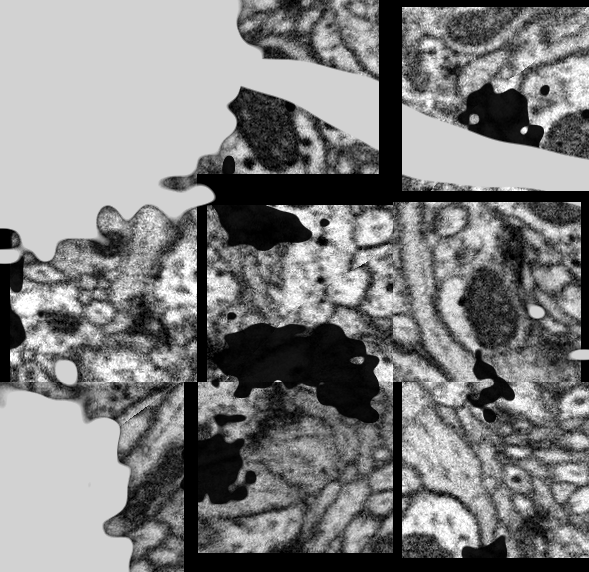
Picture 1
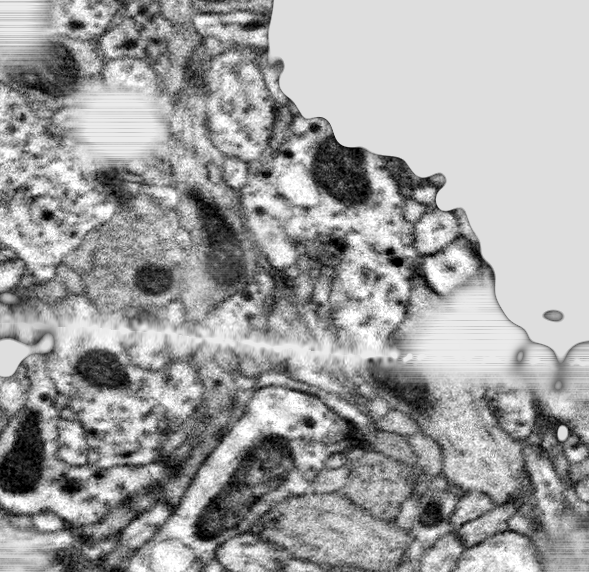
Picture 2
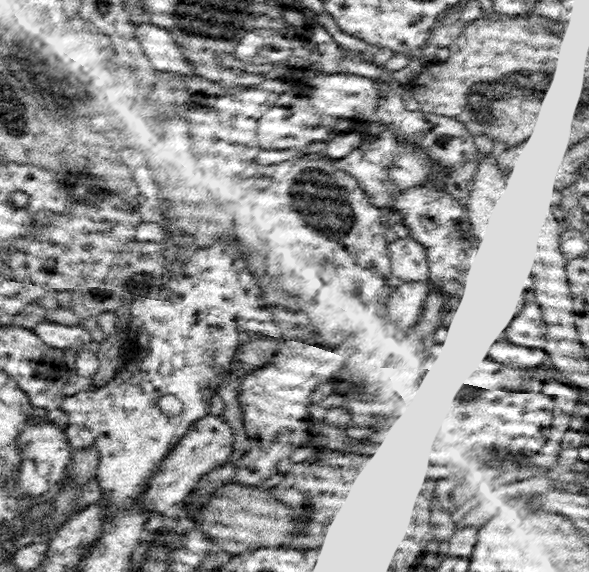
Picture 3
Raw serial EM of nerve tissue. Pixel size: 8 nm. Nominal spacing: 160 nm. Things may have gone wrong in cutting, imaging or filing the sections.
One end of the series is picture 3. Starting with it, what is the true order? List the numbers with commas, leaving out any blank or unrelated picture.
3, 1, 2

